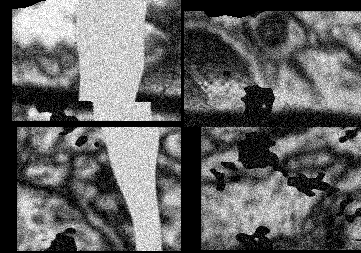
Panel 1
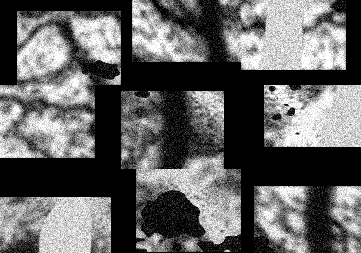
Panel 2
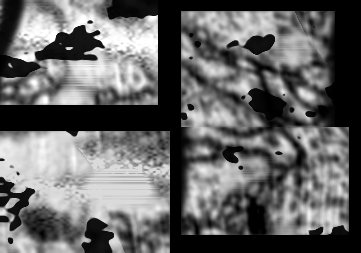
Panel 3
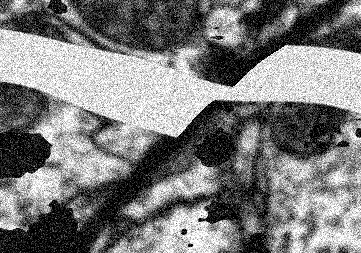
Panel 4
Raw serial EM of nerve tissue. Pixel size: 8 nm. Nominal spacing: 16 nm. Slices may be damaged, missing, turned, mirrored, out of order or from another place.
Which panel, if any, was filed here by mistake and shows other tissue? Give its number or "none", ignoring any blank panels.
4

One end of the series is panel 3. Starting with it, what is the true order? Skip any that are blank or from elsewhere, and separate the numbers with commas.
3, 1, 2

